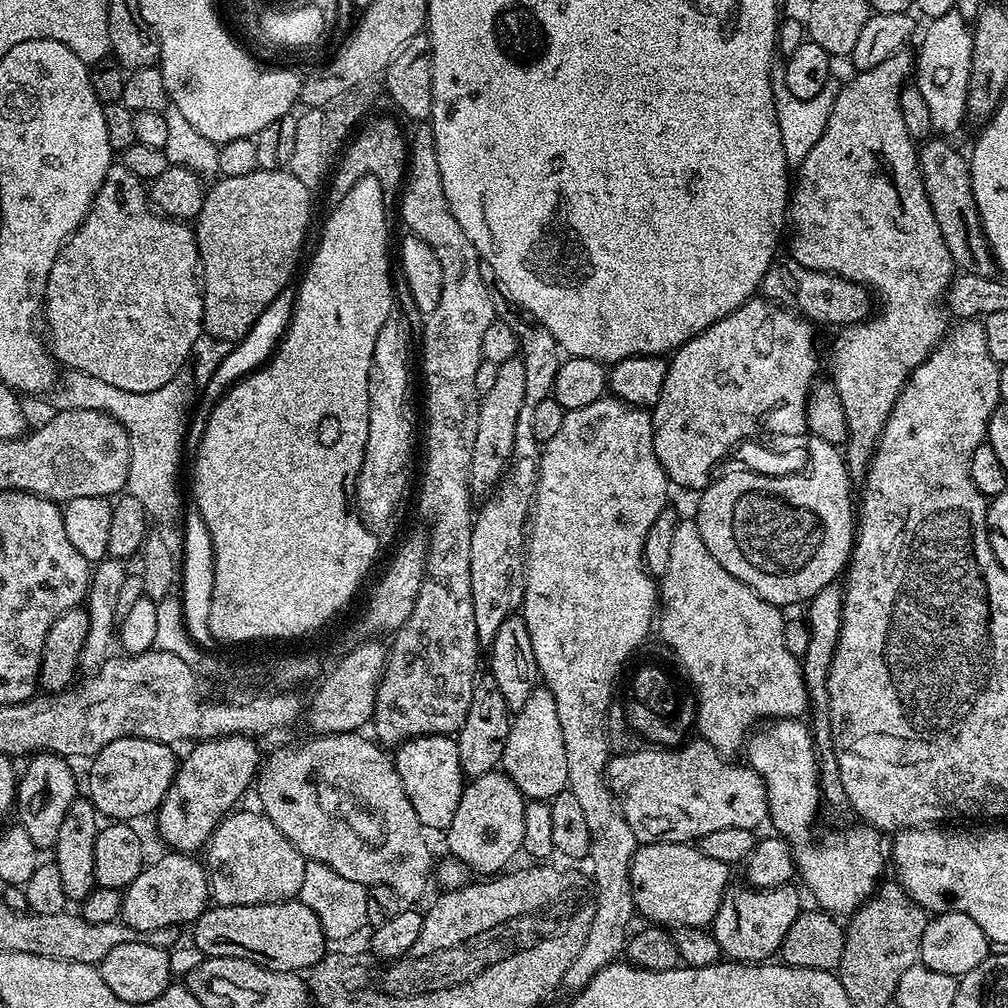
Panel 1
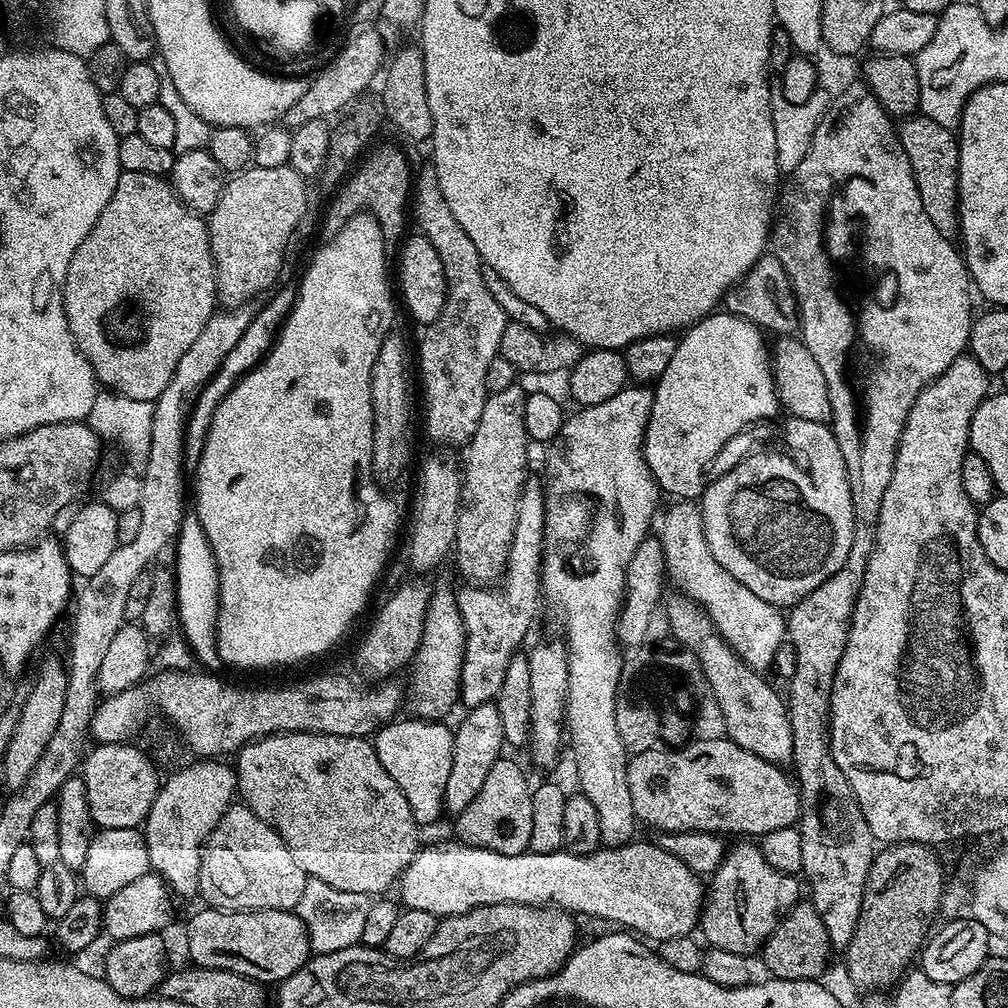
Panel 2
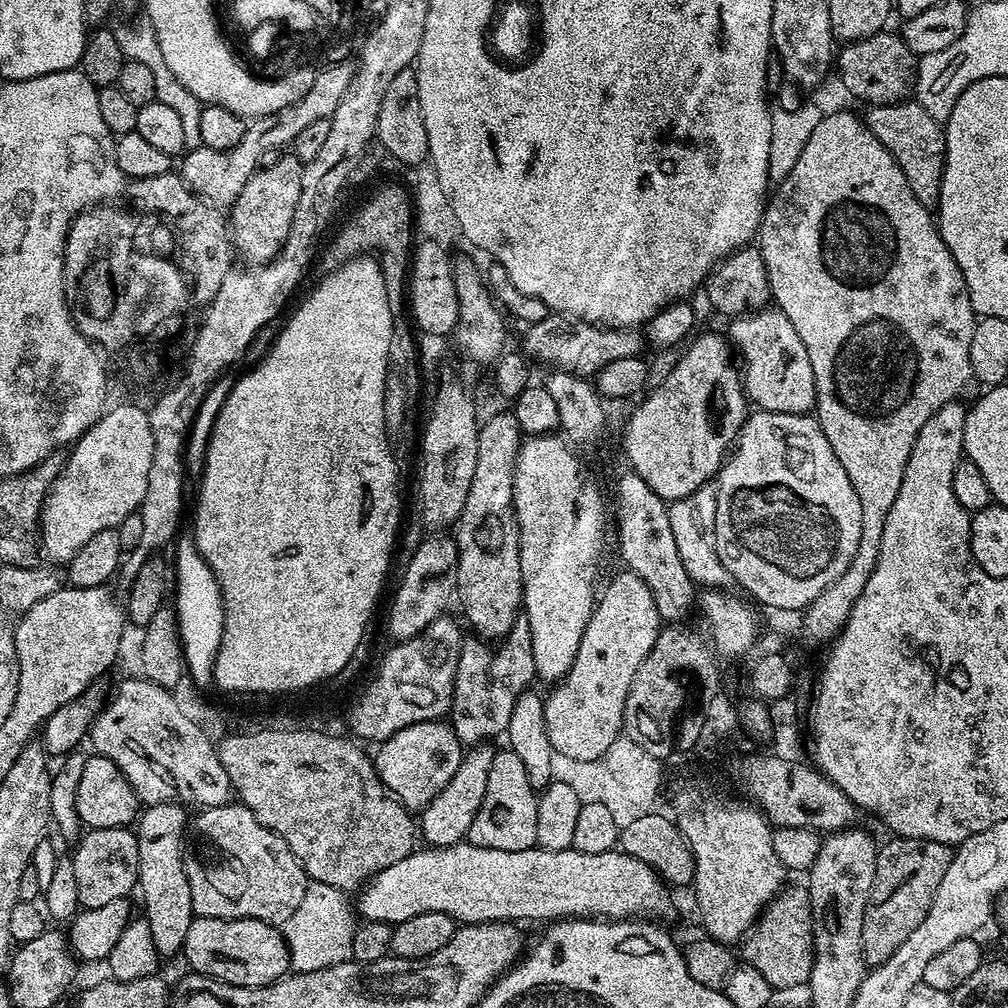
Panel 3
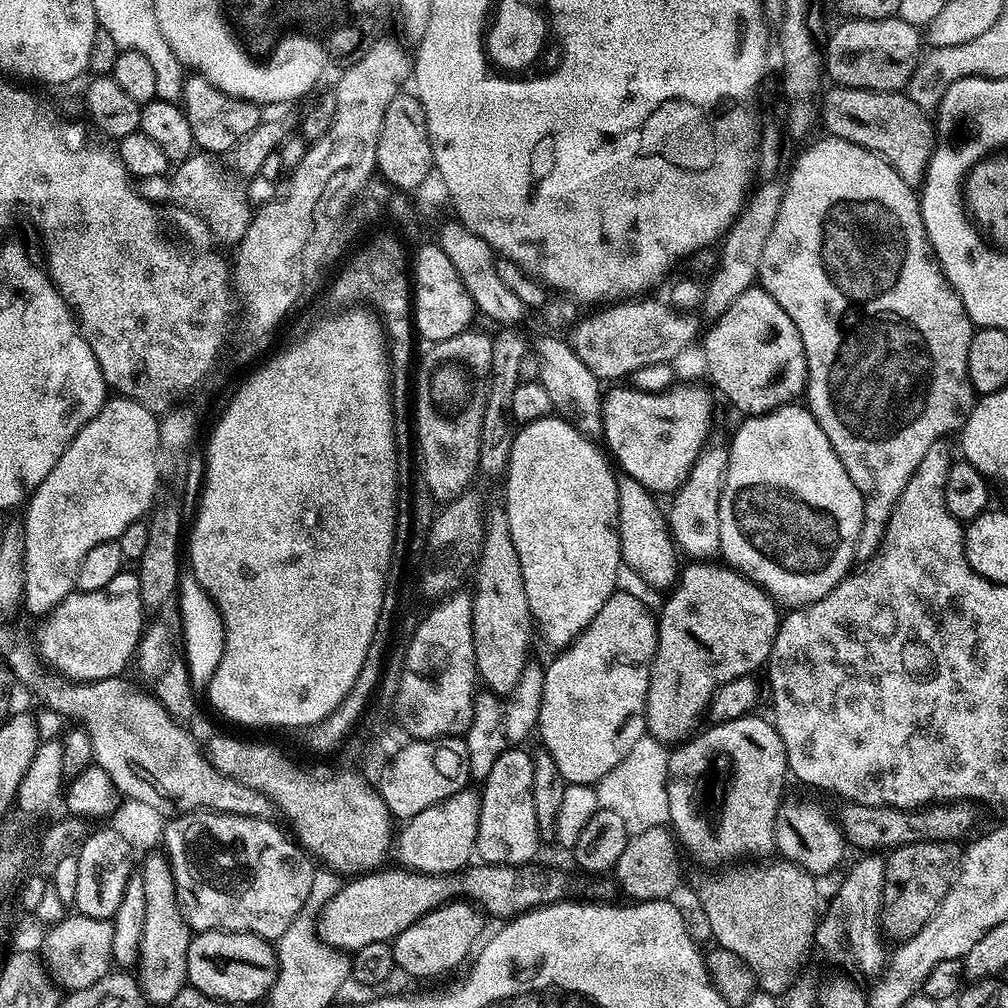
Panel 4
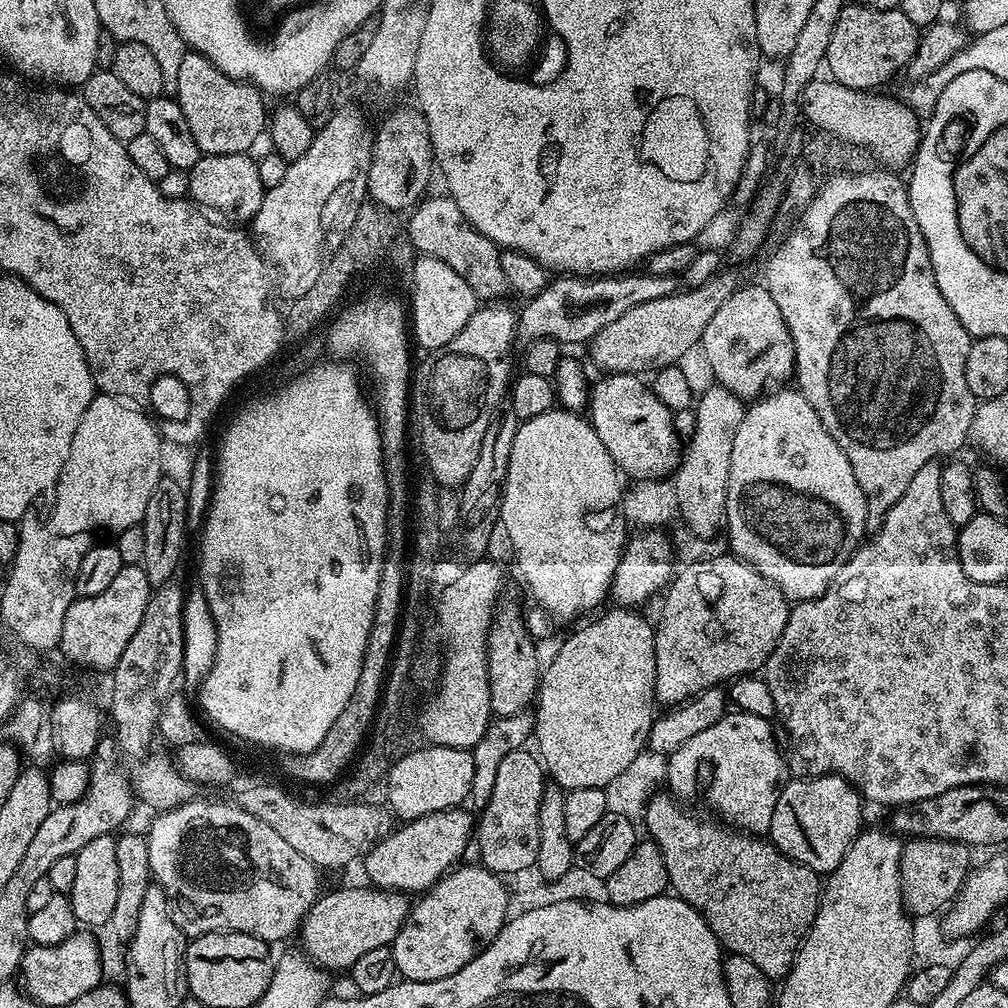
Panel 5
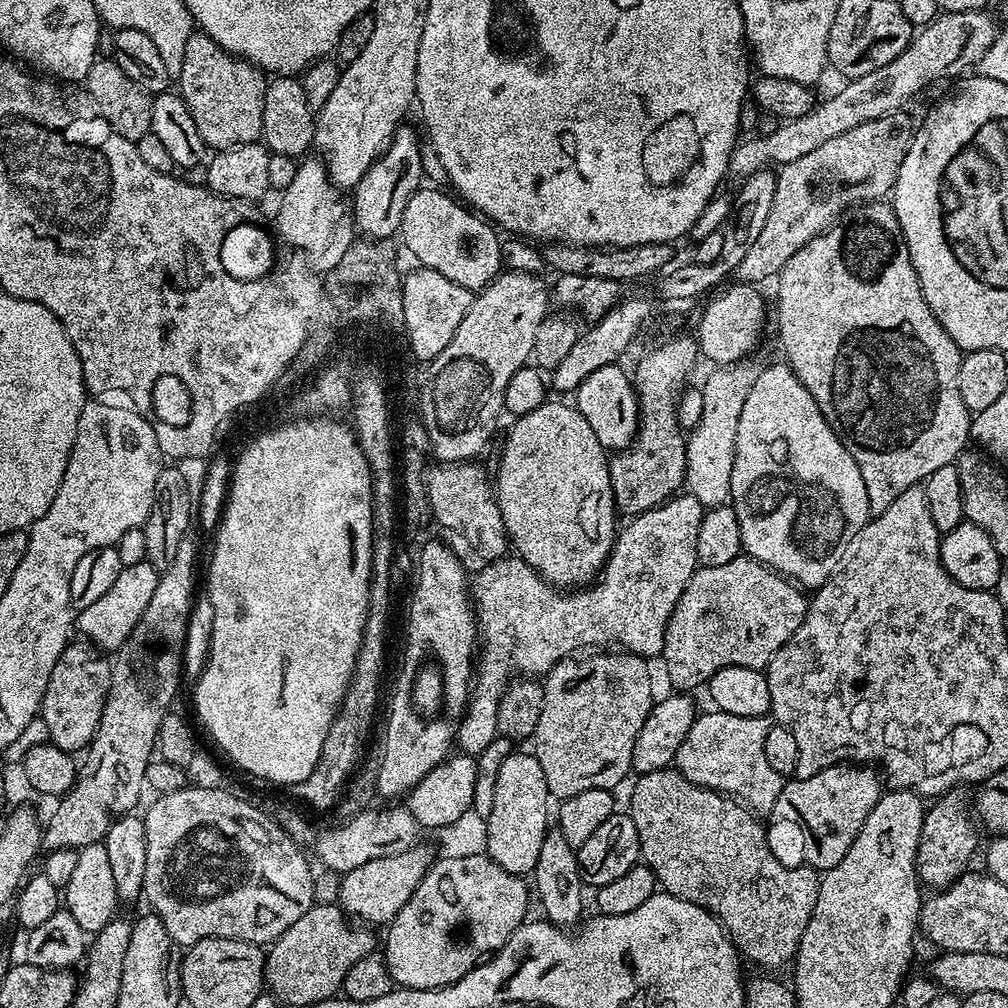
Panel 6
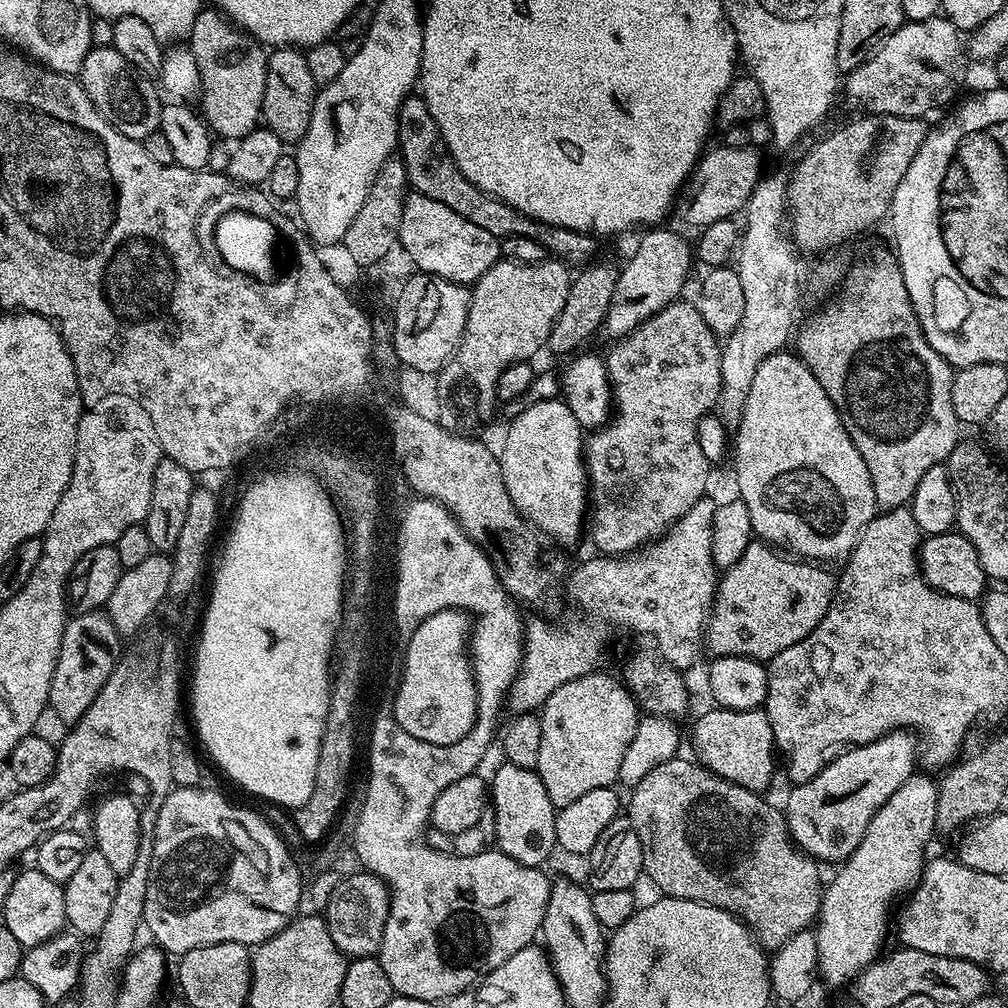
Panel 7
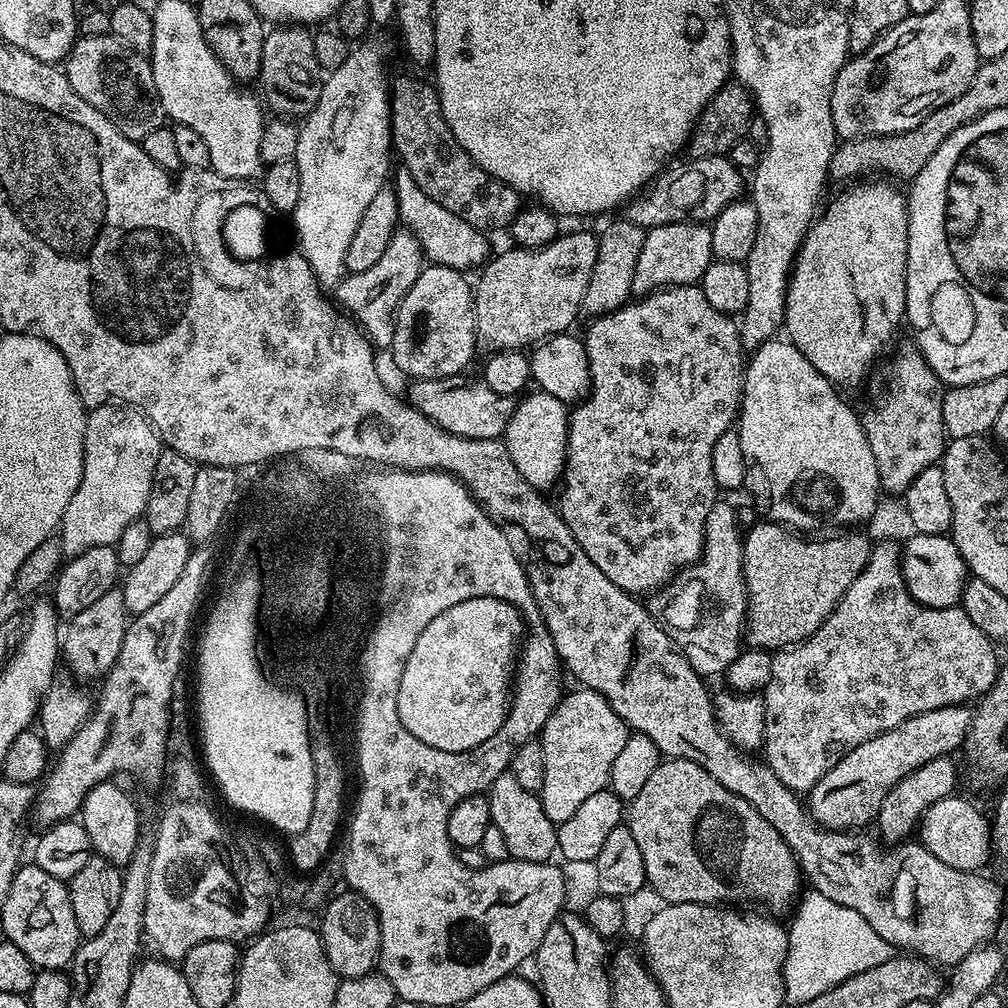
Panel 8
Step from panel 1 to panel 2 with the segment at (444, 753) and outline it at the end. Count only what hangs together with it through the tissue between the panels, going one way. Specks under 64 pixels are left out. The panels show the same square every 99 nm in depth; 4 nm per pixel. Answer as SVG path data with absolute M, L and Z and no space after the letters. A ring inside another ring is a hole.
M397 718L391 724L385 724L375 733L374 745L378 760L385 767L387 774L397 783L398 789L406 796L410 804L410 811L420 826L432 824L439 816L445 815L444 795L446 782L450 782L450 762L452 761L452 734L453 729L447 728L447 723L419 718Z

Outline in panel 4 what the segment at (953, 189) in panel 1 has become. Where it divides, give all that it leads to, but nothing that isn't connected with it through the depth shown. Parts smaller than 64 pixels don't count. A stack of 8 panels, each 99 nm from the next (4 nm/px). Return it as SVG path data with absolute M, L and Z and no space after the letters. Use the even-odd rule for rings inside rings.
M829 87L822 97L822 124L828 127L827 135L838 136L877 152L887 164L892 164L894 170L898 170L898 178L902 178L902 182L915 189L923 185L932 151L936 148L936 130L929 113L921 110L903 91L875 92L861 88Z

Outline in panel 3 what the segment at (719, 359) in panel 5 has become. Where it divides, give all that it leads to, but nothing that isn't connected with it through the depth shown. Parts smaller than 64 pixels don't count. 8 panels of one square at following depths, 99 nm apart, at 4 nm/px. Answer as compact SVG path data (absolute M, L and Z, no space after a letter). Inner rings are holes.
M768 306L761 311L735 317L729 324L732 325L727 335L738 353L744 395L749 401L761 412L799 416L811 413L816 406L814 366L810 366L810 354L806 354L806 346L802 346L802 338L798 338L798 330L794 330L790 318Z

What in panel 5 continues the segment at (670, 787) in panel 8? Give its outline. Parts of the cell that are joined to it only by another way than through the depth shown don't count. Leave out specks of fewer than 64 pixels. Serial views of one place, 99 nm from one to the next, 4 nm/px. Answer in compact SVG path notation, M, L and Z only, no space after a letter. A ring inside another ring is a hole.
M656 794L648 801L642 815L644 828L652 835L649 836L651 843L658 846L662 862L666 862L671 891L704 917L716 939L731 955L750 958L769 981L779 981L792 969L796 951L818 914L821 877L805 864L791 860L767 839L737 830L716 818L707 820L704 816L695 816L679 806L684 807L671 795Z

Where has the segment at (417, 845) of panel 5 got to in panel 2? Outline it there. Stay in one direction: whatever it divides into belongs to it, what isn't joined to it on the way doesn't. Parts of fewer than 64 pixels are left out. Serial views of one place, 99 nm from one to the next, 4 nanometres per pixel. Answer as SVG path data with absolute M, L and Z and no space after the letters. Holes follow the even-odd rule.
M495 703L479 704L463 713L464 721L455 725L452 734L452 761L450 762L450 782L446 782L444 810L448 814L459 814L478 798L478 790L482 790L482 782L486 782L486 774L490 774L490 766L501 759L505 751L502 734L502 717L498 715Z

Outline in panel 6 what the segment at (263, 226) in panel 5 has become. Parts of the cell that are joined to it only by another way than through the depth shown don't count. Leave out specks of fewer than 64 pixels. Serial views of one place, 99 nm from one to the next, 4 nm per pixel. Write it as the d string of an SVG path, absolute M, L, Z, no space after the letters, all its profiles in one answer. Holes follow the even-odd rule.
M305 159L294 174L294 182L282 190L280 209L276 212L275 235L293 244L298 251L304 252L309 265L317 273L325 274L338 266L347 248L354 241L354 228L344 217L342 209L336 205L338 189L326 167L325 161Z

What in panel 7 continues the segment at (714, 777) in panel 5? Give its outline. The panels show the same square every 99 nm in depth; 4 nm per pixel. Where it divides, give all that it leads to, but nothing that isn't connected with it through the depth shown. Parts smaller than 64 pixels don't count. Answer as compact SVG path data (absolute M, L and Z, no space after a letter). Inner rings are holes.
M710 707L692 728L695 759L715 776L734 782L751 792L763 793L772 780L772 752L777 751L776 739L770 730L770 718L760 708L748 710Z

